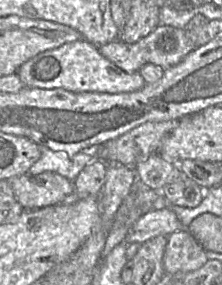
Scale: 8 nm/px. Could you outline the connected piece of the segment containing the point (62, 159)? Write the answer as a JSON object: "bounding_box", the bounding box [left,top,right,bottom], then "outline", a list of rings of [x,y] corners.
{"bounding_box":[27,146,99,181],"outline":[[[39,146],[41,157],[27,172],[27,175],[38,175],[44,172],[55,172],[74,181],[81,170],[88,164],[99,160],[90,151],[81,151],[70,156],[63,151],[52,151],[46,146]]]}

